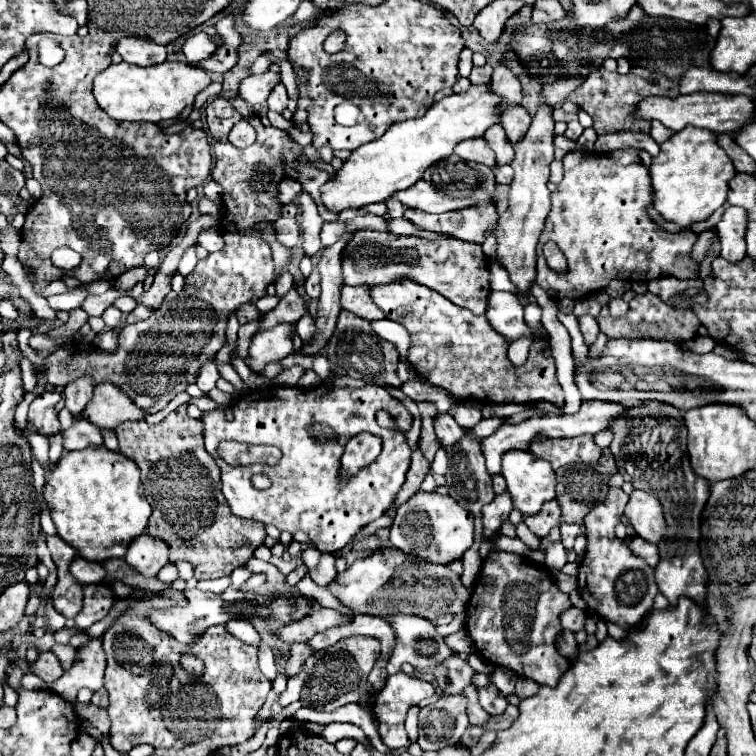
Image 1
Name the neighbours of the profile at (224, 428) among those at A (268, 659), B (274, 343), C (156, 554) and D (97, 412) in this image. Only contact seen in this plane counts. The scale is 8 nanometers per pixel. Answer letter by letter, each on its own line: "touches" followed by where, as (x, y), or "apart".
A: apart
B: apart
C: apart
D: apart

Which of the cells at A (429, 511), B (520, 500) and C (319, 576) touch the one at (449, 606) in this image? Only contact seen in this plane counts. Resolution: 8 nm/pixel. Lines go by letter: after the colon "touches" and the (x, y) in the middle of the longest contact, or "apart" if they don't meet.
A: touches (420, 557)
B: apart
C: touches (332, 579)

